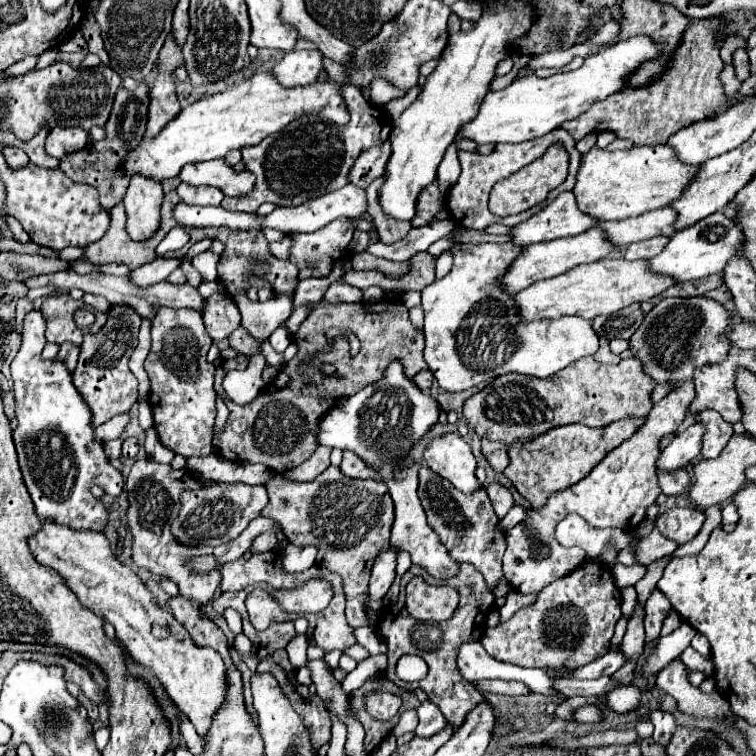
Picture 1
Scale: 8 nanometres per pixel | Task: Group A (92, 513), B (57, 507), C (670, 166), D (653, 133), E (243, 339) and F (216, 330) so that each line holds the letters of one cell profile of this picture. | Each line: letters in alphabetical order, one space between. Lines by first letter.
A B
C
D
E
F

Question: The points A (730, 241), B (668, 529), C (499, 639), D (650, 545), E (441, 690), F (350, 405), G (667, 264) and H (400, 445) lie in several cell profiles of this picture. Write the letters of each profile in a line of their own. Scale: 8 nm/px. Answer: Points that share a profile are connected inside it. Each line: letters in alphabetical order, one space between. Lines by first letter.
A G
B
C
D
E
F H

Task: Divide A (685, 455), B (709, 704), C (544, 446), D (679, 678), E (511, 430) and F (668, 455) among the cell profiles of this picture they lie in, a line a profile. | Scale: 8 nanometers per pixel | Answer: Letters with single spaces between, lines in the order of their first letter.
A F
B D
C
E

